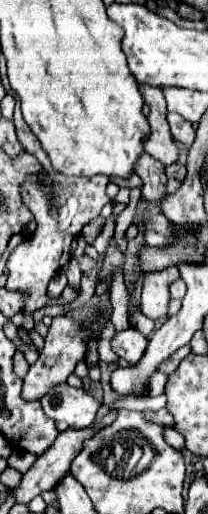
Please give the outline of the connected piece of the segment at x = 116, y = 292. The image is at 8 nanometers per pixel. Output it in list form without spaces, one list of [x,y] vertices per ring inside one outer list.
[[[122,269],[116,271],[116,275],[112,277],[112,285],[110,285],[110,303],[112,303],[112,315],[110,321],[114,323],[116,331],[128,329],[128,305],[130,305],[130,293],[126,291],[124,279],[122,279]]]

